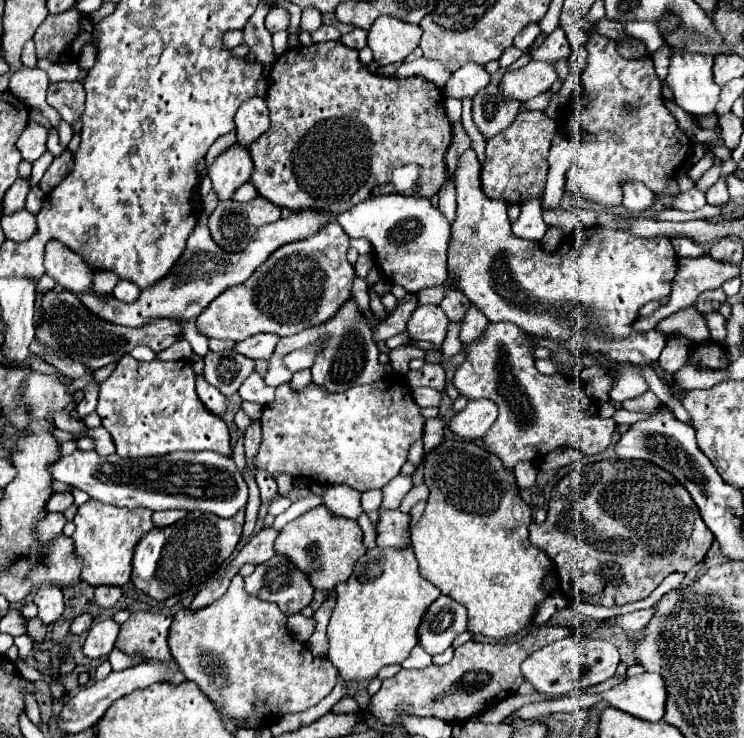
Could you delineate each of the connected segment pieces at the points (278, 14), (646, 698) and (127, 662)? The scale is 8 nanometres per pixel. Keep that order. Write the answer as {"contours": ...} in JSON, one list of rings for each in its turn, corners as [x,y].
{"contours":[[[[273,7],[269,11],[269,15],[265,17],[265,27],[271,31],[271,33],[277,33],[277,31],[285,31],[289,27],[289,13],[281,7]]],[[[645,671],[637,677],[627,677],[609,691],[603,691],[600,697],[645,721],[659,721],[665,715],[665,683],[657,673]]],[[[113,649],[113,651],[109,653],[109,663],[111,663],[111,667],[113,667],[115,671],[121,671],[121,669],[131,667],[131,665],[137,665],[139,661],[141,661],[139,657],[129,657],[129,655],[121,653],[119,649]]]]}

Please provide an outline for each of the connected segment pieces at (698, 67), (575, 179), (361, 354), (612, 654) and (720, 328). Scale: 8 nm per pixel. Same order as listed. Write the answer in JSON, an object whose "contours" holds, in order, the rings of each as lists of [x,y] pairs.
{"contours":[[[[673,47],[669,61],[671,63],[669,63],[669,73],[665,77],[665,83],[671,87],[675,95],[675,103],[691,115],[711,115],[715,111],[719,91],[721,91],[721,87],[713,81],[713,57],[703,53],[689,53],[685,49]]],[[[597,33],[589,35],[589,41],[587,41],[589,63],[581,75],[579,97],[571,97],[571,101],[567,103],[573,107],[561,107],[561,111],[571,111],[571,115],[577,117],[577,129],[575,129],[575,123],[571,123],[571,125],[565,125],[565,133],[579,141],[577,157],[567,171],[565,187],[571,193],[577,193],[583,199],[593,201],[601,207],[621,205],[625,179],[641,181],[655,195],[665,193],[671,183],[671,175],[685,165],[689,157],[689,149],[693,145],[689,135],[679,127],[673,113],[665,107],[665,101],[661,95],[663,81],[655,75],[653,59],[649,55],[643,55],[639,59],[625,59],[619,55],[617,47],[619,43],[605,35],[597,35]]],[[[351,297],[337,309],[337,313],[329,321],[315,325],[311,329],[303,329],[297,335],[283,337],[277,343],[277,351],[275,351],[273,359],[269,359],[269,371],[263,377],[265,383],[271,385],[271,387],[277,387],[277,385],[289,381],[289,371],[279,361],[281,355],[285,355],[293,349],[299,349],[299,347],[313,345],[313,343],[321,343],[321,351],[317,351],[315,363],[311,367],[313,383],[325,387],[331,393],[341,393],[341,391],[347,391],[353,385],[371,383],[371,381],[383,379],[387,373],[391,373],[391,367],[385,367],[385,365],[379,363],[379,349],[373,341],[373,331],[371,331],[369,323],[365,323],[365,315],[361,313],[355,297]]],[[[571,635],[567,639],[555,641],[533,655],[525,659],[521,665],[523,677],[533,683],[533,687],[539,693],[569,693],[577,687],[585,689],[591,685],[597,685],[609,677],[615,675],[615,669],[619,665],[619,651],[613,643],[601,641],[601,639],[591,639],[591,637],[581,637],[581,635]]],[[[709,311],[709,313],[705,313],[705,321],[709,325],[711,339],[717,339],[717,343],[723,343],[723,339],[725,339],[725,319],[723,319],[723,315],[717,313],[717,311]]]]}

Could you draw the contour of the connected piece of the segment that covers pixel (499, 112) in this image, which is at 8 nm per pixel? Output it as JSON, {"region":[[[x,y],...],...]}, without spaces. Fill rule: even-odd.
{"region":[[[489,83],[473,97],[473,123],[485,139],[491,139],[515,121],[519,107],[515,101],[503,99],[497,83]]]}

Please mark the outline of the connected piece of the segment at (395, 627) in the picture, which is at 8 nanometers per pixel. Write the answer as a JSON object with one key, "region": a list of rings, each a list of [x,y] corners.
{"region":[[[375,547],[357,563],[349,583],[337,585],[337,605],[327,625],[327,659],[341,671],[345,683],[371,681],[385,665],[403,663],[417,645],[417,627],[427,607],[441,591],[421,577],[409,547],[393,551]]]}

